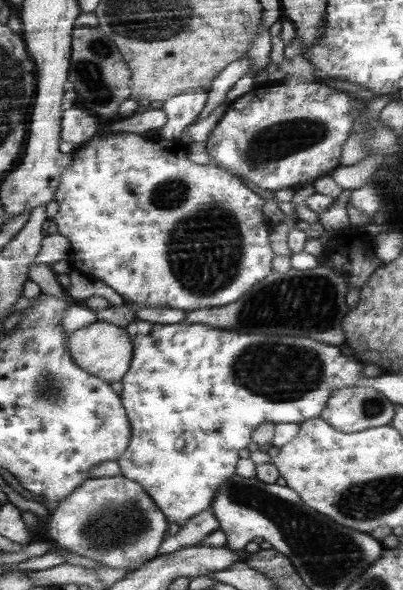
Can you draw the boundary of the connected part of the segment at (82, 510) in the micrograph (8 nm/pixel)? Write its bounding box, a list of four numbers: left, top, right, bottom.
[49,475,168,572]

